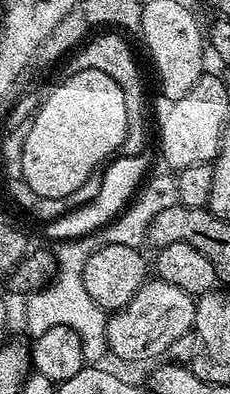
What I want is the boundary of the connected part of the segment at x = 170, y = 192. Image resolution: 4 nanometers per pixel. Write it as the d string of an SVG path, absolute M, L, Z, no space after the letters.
M164 171L158 177L150 176L140 186L139 192L128 202L109 224L102 226L97 232L90 233L76 240L66 240L56 254L55 276L44 288L28 294L25 301L25 321L29 324L30 338L43 335L51 327L71 327L79 335L83 343L83 355L86 362L97 363L101 356L106 356L109 344L105 338L106 310L101 309L91 295L87 295L87 287L83 287L83 267L87 258L100 249L102 245L132 245L141 247L146 244L149 228L155 215L167 211L178 204L177 179L172 172Z

